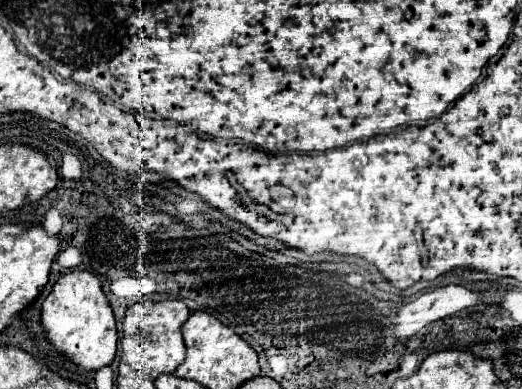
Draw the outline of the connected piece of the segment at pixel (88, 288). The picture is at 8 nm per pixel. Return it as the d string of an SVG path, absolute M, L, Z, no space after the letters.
M70 270L58 278L42 304L42 326L54 348L86 370L100 370L116 356L116 318L102 292L100 278L88 270Z

